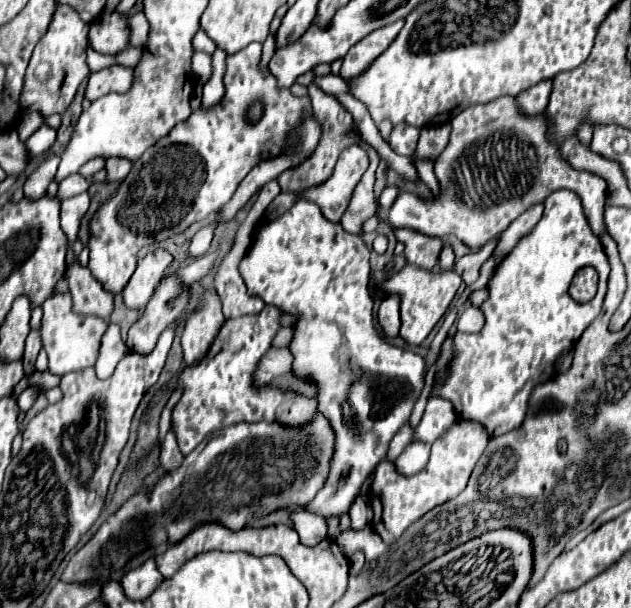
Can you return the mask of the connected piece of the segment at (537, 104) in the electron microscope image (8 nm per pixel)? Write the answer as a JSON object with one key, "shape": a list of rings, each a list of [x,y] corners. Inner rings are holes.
{"shape":[[[545,79],[545,81],[539,81],[537,85],[533,85],[531,89],[521,91],[515,97],[517,107],[521,109],[521,113],[525,113],[525,115],[539,115],[539,113],[543,113],[545,105],[549,101],[551,85],[553,85],[553,79]]]}

